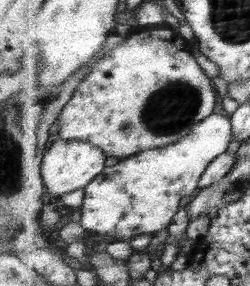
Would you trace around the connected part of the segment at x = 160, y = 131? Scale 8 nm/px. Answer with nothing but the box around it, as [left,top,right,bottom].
[56,25,218,160]

